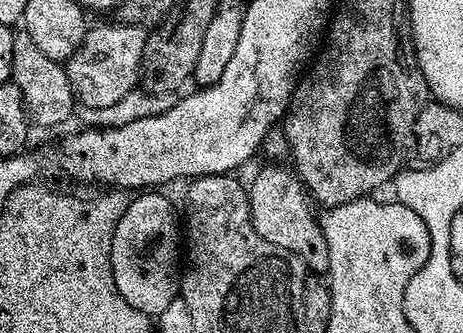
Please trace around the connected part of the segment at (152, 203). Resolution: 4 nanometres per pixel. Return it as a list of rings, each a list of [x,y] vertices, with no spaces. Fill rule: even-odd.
[[[142,191],[131,200],[120,223],[116,223],[110,252],[110,266],[120,295],[124,295],[136,311],[151,315],[162,313],[164,307],[168,307],[168,303],[172,303],[180,293],[180,221],[174,218],[174,209],[162,193],[165,192]]]

